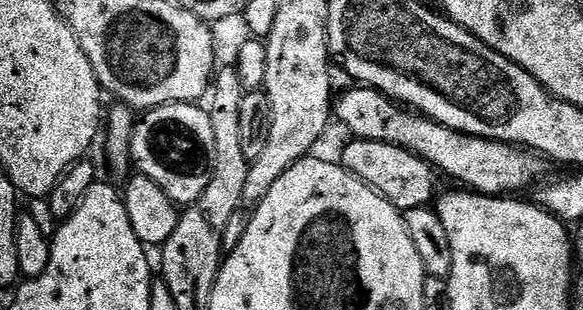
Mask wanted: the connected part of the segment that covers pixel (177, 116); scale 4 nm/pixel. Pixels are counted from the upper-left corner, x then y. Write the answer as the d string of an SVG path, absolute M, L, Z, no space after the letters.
M177 102L145 111L134 128L130 141L130 157L137 173L156 180L156 184L164 188L175 206L185 208L192 205L200 200L208 184L212 184L212 172L216 172L216 132L212 129L209 109L193 102Z

